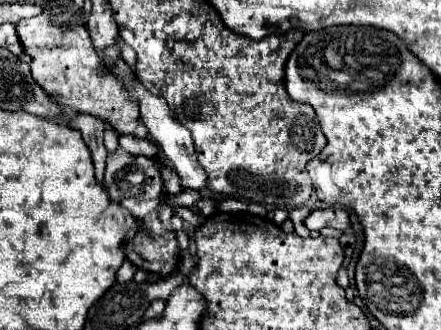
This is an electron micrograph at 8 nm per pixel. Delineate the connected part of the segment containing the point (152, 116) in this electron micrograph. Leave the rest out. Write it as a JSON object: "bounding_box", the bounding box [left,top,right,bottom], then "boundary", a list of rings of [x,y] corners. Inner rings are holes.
{"bounding_box":[123,82,207,190],"boundary":[[[131,82],[131,84],[123,84],[123,88],[139,102],[139,108],[141,108],[141,120],[143,124],[147,126],[149,130],[149,136],[159,144],[159,150],[161,154],[171,162],[171,166],[175,168],[175,172],[179,174],[181,178],[181,188],[187,190],[201,190],[207,186],[207,174],[205,170],[199,166],[197,162],[197,152],[195,152],[195,146],[193,146],[193,138],[189,134],[189,130],[185,130],[185,126],[181,126],[173,116],[171,116],[171,110],[169,106],[165,104],[165,100],[149,94],[149,90],[145,90],[139,82]]]}

